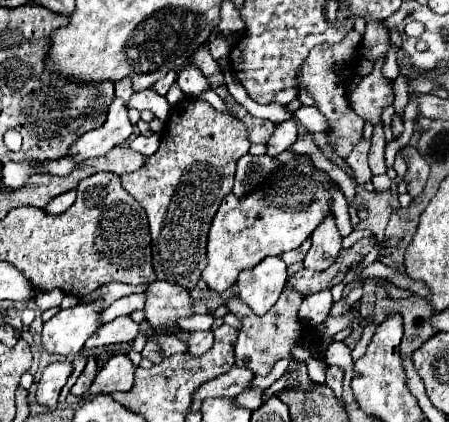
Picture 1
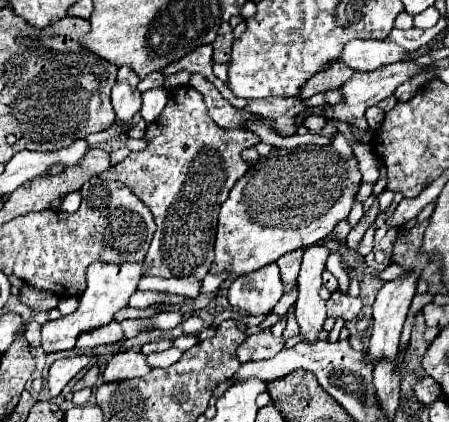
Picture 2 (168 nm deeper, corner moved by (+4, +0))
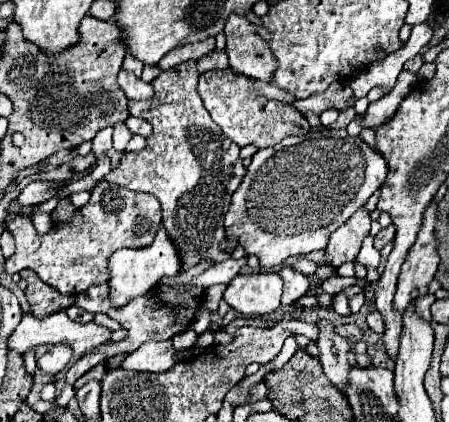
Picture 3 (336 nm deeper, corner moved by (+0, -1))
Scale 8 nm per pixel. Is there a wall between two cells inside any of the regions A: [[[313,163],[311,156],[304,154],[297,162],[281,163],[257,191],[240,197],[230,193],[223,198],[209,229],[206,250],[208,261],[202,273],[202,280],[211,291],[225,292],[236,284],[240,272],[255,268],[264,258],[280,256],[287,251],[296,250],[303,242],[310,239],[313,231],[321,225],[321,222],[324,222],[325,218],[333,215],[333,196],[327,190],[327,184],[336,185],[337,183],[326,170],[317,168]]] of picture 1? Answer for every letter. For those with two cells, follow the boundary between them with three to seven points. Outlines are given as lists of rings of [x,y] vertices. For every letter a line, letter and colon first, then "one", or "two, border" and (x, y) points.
A: one

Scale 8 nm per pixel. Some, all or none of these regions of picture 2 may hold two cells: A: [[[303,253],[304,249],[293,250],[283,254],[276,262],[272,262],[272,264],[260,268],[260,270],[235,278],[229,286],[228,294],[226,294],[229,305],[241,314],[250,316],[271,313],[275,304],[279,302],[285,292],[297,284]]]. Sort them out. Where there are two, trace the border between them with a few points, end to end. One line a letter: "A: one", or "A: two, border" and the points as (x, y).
A: two, border (276, 262), (280, 277), (285, 291)

